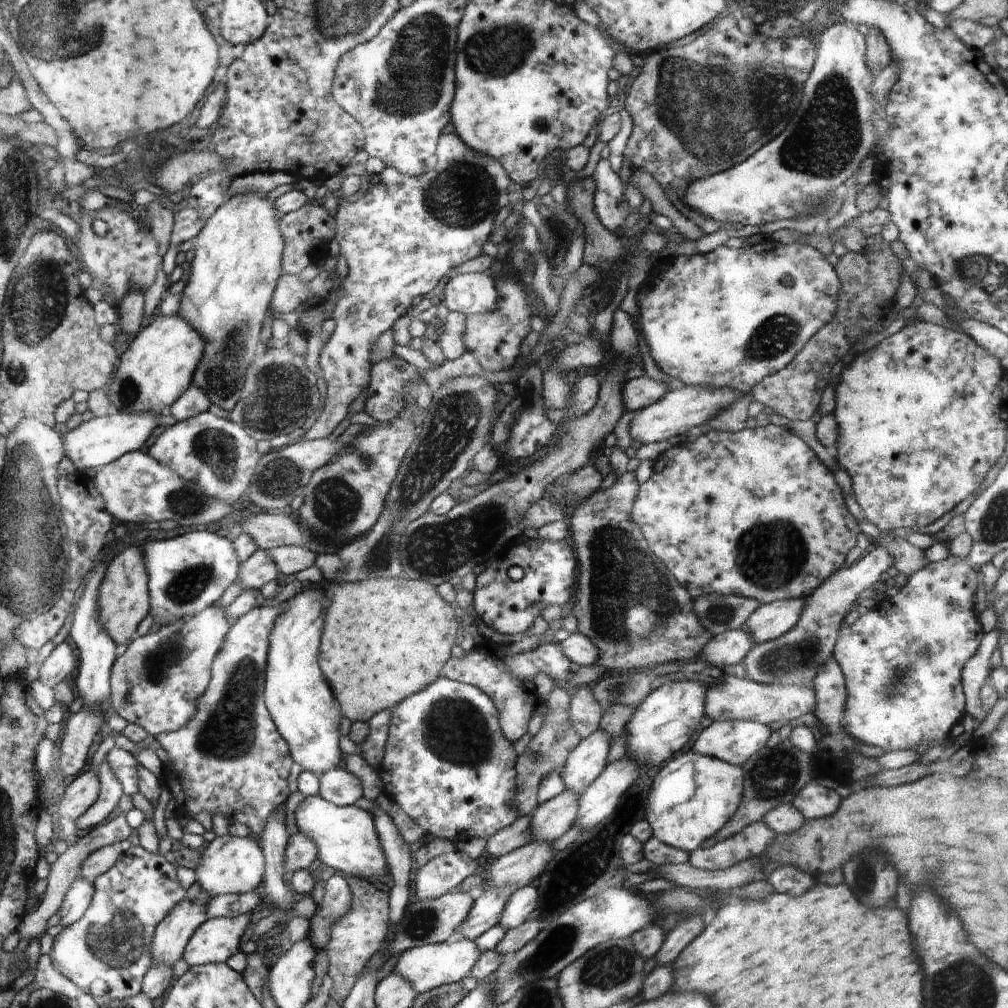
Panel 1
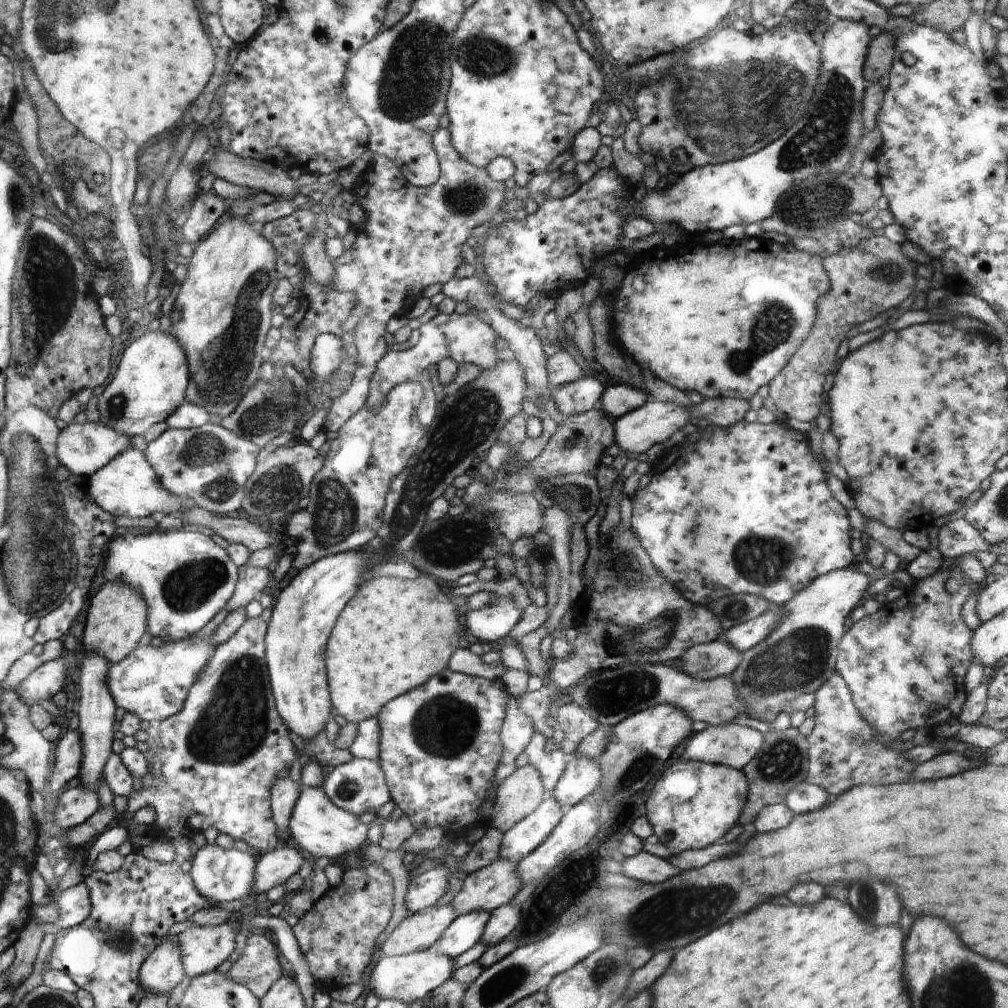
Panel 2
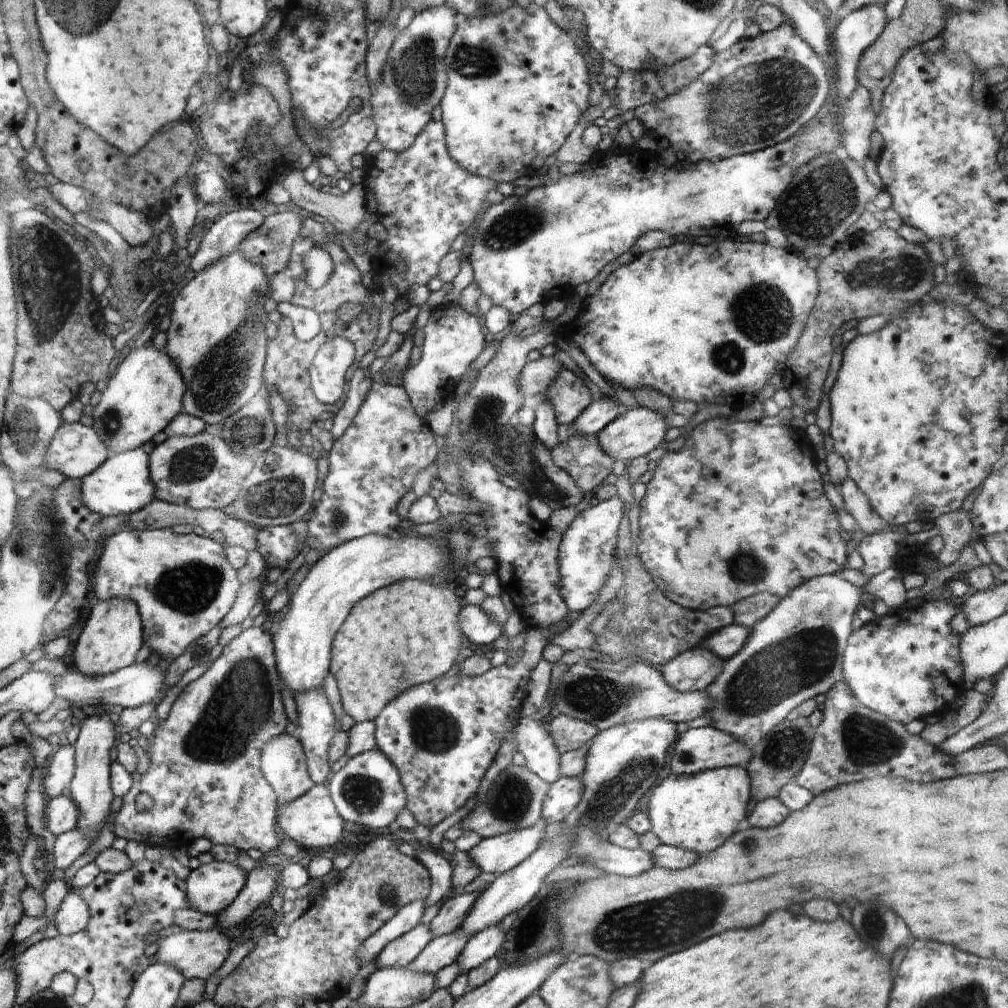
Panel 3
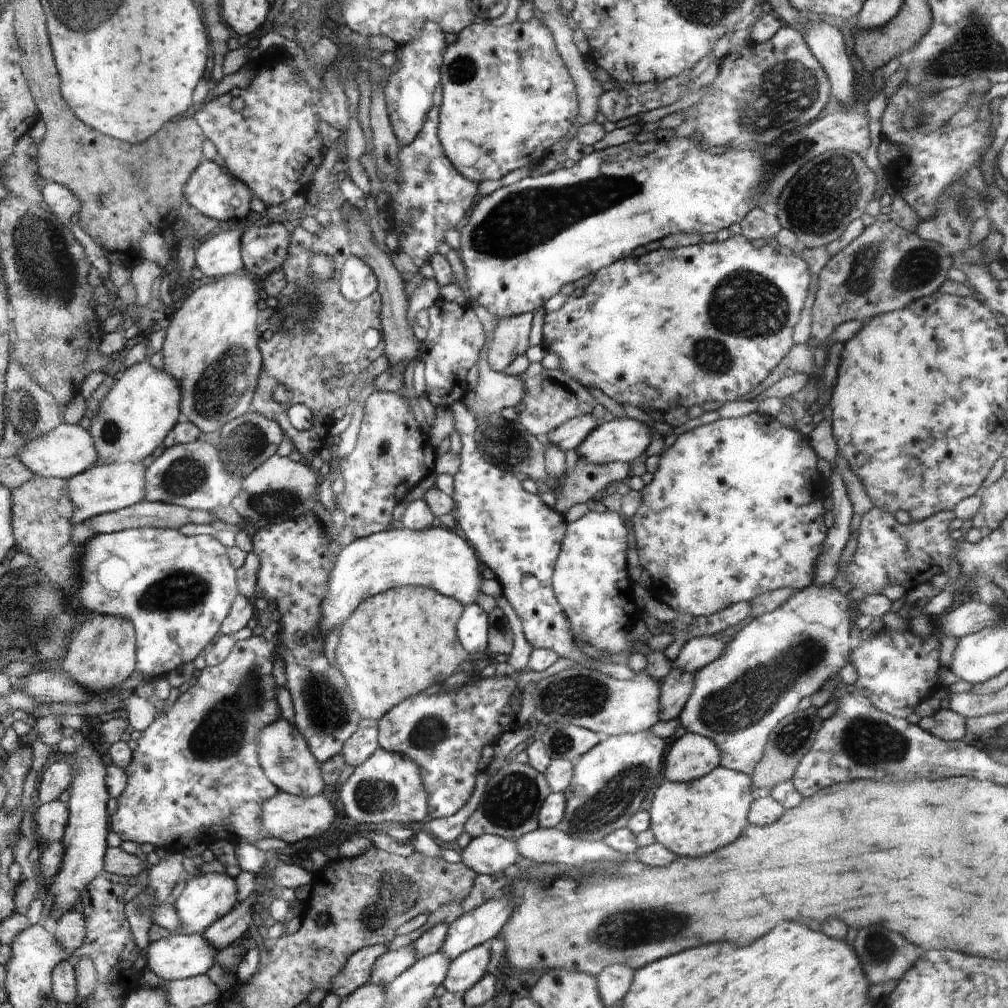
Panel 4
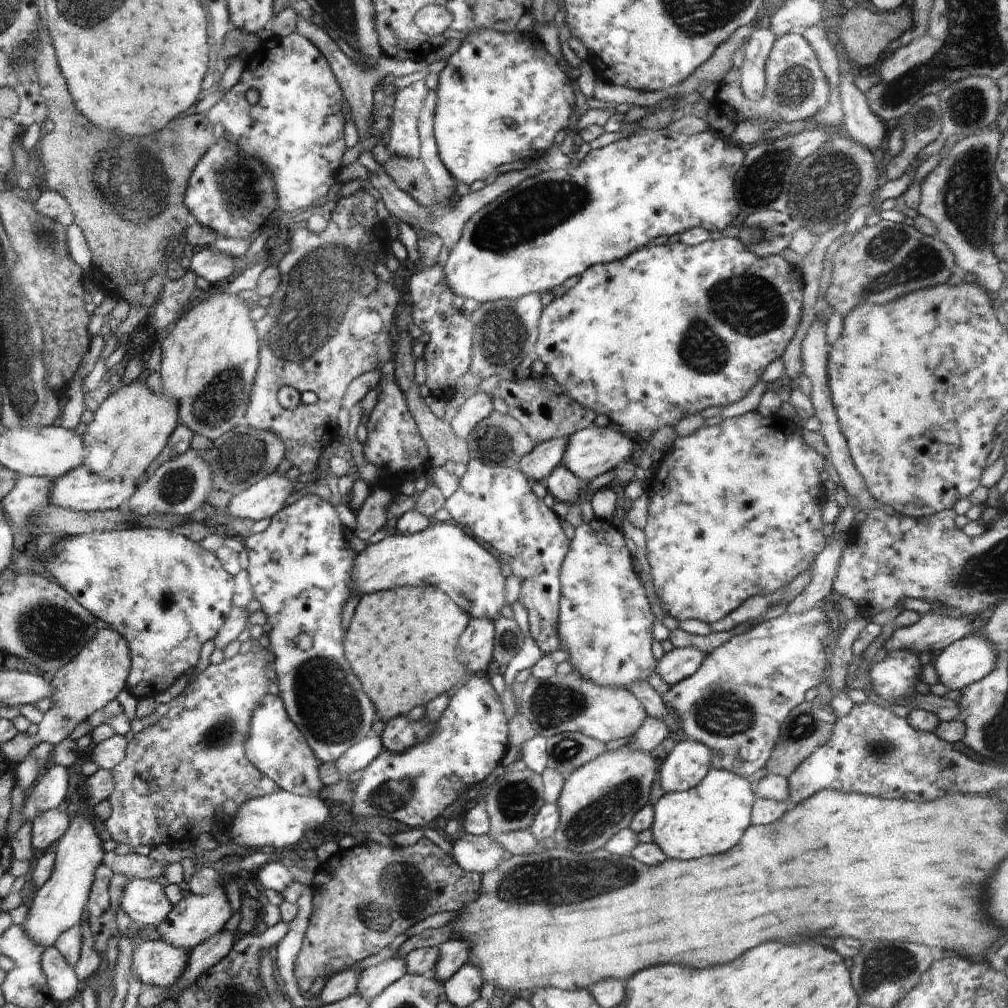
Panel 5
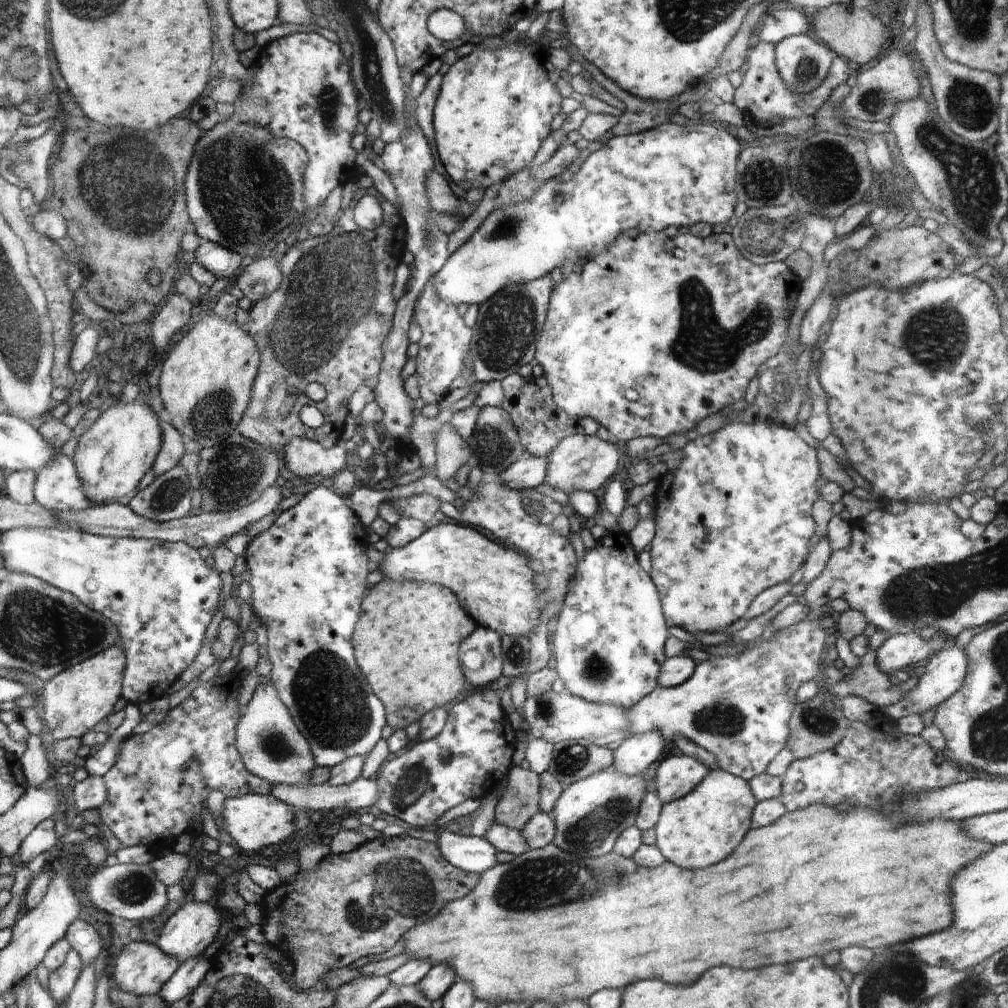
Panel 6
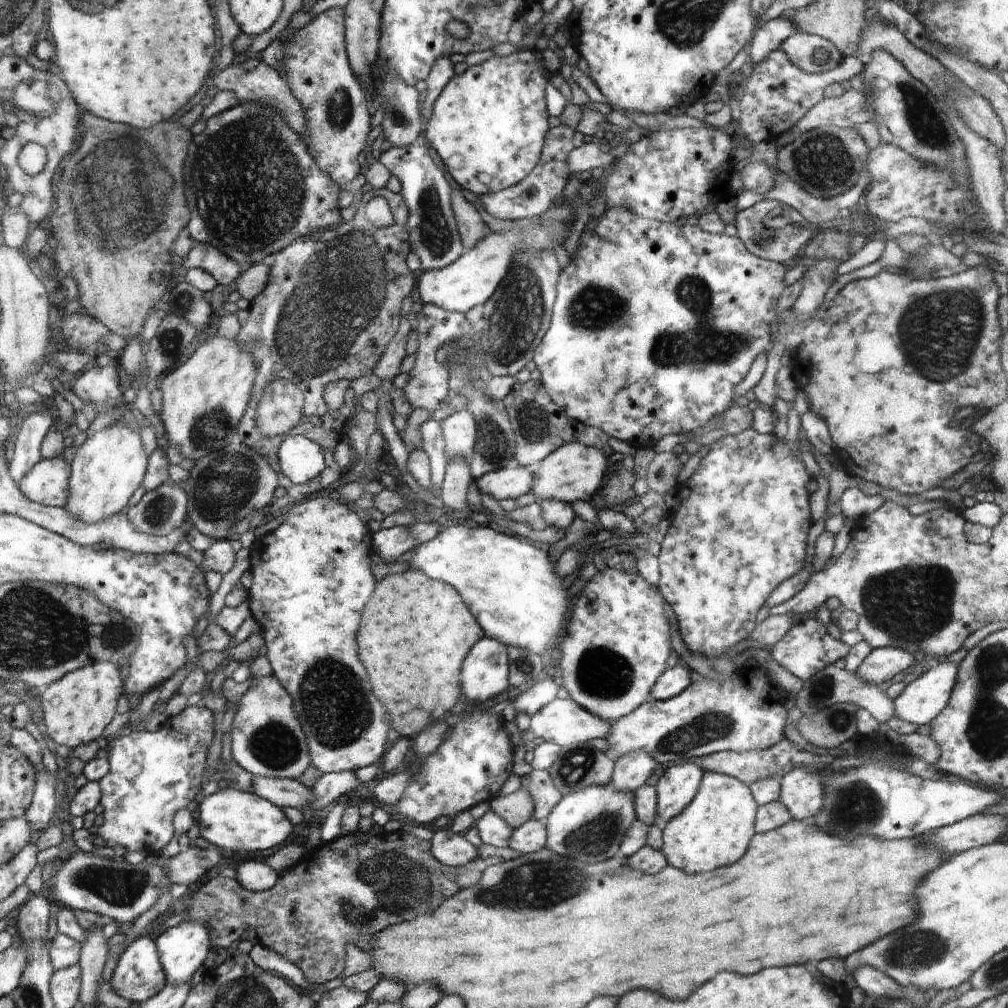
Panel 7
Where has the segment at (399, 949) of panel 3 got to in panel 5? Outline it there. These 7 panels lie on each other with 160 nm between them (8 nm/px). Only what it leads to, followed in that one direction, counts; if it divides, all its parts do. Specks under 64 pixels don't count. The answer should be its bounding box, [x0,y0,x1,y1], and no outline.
[357,958,406,1001]

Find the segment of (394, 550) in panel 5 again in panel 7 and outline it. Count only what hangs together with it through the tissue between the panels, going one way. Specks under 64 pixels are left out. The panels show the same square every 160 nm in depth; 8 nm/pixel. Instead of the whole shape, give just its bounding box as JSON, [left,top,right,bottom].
[408,524,572,656]

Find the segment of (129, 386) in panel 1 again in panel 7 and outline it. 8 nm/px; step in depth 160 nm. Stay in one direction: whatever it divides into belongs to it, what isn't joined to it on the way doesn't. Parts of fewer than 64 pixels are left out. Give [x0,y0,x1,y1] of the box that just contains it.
[64,426,146,524]

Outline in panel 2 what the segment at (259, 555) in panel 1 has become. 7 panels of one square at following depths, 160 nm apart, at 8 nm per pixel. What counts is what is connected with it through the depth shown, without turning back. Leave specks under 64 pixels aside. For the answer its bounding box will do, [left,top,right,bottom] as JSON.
[227,564,273,612]

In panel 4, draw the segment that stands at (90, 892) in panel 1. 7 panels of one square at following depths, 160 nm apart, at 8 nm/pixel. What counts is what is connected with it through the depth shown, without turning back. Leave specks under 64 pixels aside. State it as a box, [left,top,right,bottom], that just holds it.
[56,910,87,954]

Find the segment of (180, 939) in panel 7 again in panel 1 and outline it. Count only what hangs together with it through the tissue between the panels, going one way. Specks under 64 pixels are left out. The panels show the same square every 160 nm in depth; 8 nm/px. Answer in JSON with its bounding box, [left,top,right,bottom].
[195,834,264,897]

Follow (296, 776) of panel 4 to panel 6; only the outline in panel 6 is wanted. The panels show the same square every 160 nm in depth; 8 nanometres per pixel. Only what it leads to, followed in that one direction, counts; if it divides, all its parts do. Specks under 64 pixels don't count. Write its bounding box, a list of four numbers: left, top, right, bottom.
[235,682,316,786]

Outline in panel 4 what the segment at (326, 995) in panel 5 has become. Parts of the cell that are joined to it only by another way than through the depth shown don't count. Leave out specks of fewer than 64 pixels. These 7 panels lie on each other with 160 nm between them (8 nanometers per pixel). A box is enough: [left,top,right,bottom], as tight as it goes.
[330,942,391,999]

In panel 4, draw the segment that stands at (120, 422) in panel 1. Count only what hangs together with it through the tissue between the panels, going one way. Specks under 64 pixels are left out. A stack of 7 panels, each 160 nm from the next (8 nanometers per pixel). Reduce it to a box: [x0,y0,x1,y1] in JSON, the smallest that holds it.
[17,424,98,478]

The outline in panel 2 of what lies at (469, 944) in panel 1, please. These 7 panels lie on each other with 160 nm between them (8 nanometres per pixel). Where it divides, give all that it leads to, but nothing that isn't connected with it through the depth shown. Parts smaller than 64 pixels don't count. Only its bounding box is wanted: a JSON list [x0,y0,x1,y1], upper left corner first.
[366,947,458,1005]

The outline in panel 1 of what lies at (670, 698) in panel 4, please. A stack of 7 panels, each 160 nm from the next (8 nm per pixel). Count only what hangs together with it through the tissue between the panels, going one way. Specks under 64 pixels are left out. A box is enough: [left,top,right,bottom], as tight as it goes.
[701,628,754,673]

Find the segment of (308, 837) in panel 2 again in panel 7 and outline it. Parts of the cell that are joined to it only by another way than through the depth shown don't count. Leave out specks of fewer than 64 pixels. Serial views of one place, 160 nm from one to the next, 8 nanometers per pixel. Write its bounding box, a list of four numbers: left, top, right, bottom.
[199,787,292,852]

